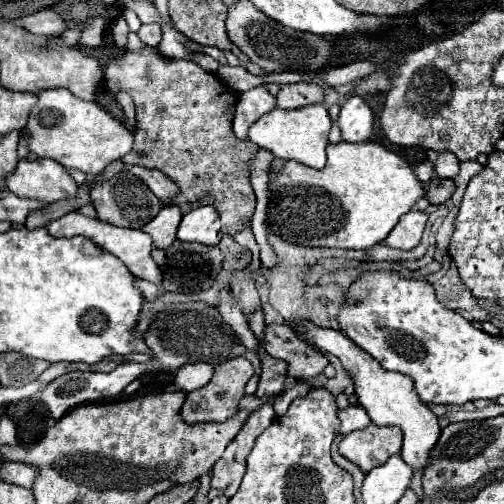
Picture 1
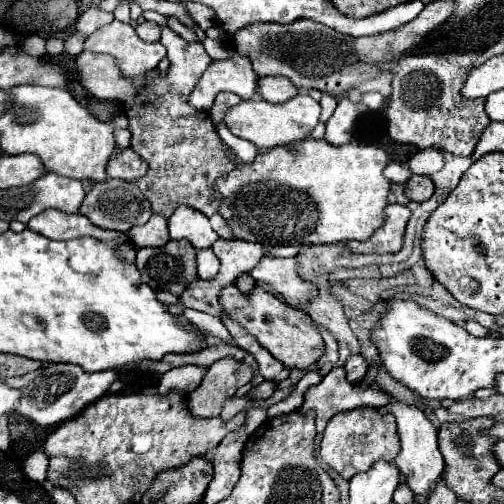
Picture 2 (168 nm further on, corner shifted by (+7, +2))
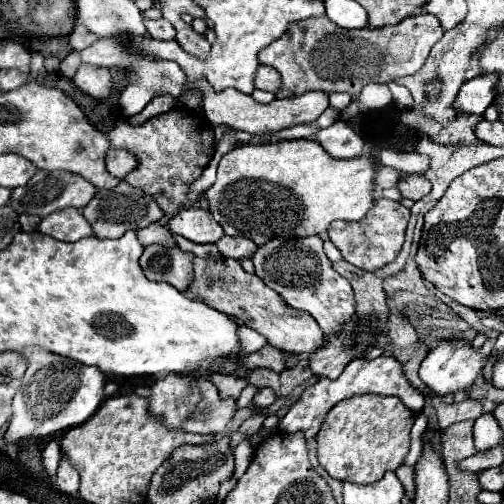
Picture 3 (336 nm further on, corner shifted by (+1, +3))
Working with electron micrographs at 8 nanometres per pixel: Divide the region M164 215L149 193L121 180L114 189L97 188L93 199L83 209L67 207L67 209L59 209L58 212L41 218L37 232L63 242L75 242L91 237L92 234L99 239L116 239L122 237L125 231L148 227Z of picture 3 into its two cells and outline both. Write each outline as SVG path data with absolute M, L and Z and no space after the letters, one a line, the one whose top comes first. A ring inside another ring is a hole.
M123 180L114 189L97 188L93 199L81 209L81 212L90 223L93 235L99 239L122 237L125 231L143 229L165 215L149 193L132 187Z
M74 207L59 209L58 212L41 218L37 232L63 242L75 242L93 234L92 227L84 218L81 209Z

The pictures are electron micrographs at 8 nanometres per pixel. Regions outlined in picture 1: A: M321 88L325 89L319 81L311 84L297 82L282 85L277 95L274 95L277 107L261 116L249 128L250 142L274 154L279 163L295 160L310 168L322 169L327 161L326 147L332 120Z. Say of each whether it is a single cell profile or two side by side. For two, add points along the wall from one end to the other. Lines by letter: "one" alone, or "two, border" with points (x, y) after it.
A: two, border (324, 103), (308, 103), (304, 106), (291, 108), (275, 107)

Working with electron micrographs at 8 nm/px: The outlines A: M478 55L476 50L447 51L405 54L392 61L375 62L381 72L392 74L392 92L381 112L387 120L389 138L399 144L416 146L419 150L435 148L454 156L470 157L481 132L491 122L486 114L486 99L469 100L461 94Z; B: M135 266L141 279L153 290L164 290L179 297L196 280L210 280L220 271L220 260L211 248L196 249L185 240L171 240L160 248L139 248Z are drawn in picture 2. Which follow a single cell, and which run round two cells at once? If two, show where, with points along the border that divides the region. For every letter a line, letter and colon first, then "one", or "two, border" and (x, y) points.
A: one
B: two, border (197, 249), (196, 273), (199, 278)

